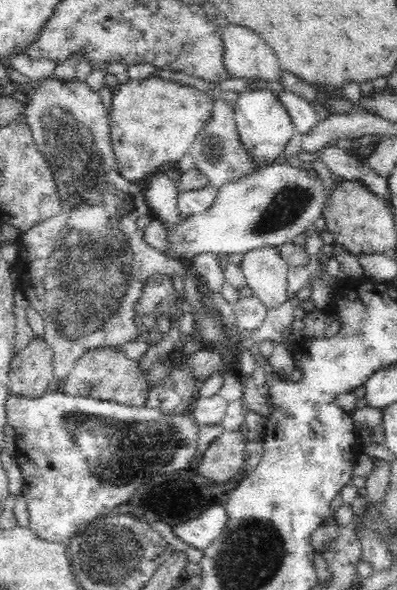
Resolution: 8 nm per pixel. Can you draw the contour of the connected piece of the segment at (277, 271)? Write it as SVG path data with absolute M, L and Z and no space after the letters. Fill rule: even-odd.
M277 244L262 245L246 252L240 266L254 296L268 308L287 302L287 275L291 265L282 257Z

